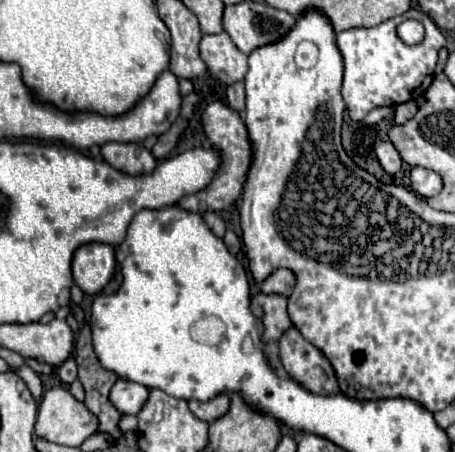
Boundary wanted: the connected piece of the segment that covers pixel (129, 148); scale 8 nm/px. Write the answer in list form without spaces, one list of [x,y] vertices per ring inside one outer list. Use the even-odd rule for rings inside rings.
[[[107,142],[101,146],[101,156],[125,174],[149,174],[155,170],[155,158],[141,142]]]

